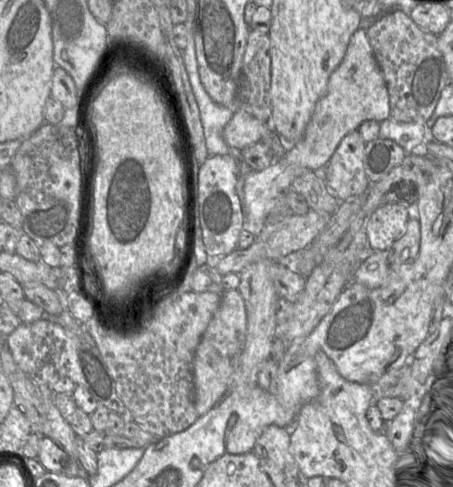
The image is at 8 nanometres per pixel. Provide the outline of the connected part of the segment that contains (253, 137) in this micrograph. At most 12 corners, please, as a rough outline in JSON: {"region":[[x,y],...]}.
{"region":[[236,110],[223,139],[243,149],[272,129],[244,110]]}

